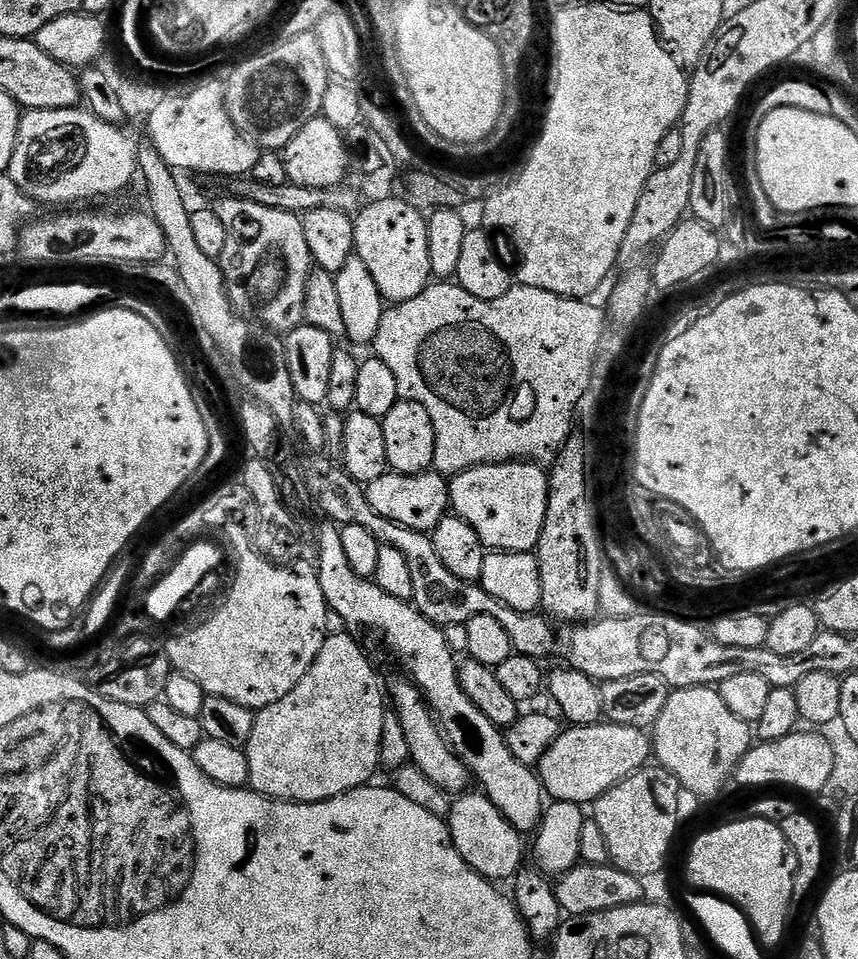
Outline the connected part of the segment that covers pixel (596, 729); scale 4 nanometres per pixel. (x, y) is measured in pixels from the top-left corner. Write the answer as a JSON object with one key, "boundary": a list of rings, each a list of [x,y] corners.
{"boundary":[[[607,722],[572,726],[561,731],[554,746],[546,750],[538,765],[538,775],[545,793],[553,801],[591,805],[599,796],[606,794],[606,790],[645,767],[651,756],[653,759],[654,744],[650,736],[648,741],[648,736],[645,729]]]}

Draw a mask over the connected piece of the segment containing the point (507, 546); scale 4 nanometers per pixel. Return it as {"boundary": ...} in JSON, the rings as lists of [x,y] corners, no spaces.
{"boundary":[[[527,459],[501,460],[499,464],[479,464],[470,470],[451,477],[448,485],[450,508],[455,515],[461,516],[483,542],[485,549],[494,552],[535,553],[542,538],[542,526],[546,522],[548,505],[548,472],[540,469],[536,462]]]}

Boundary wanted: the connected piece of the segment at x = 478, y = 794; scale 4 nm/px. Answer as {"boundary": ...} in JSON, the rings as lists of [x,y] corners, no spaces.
{"boundary":[[[465,791],[451,801],[446,817],[448,832],[452,836],[452,845],[462,854],[462,858],[478,874],[493,882],[511,881],[521,868],[525,867],[524,840],[525,837],[508,821],[490,802],[483,791]]]}

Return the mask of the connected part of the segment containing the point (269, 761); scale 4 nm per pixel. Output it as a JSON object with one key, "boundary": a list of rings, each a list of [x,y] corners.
{"boundary":[[[348,632],[329,635],[318,658],[314,658],[314,666],[306,670],[306,678],[302,678],[286,698],[256,712],[254,734],[250,734],[246,745],[250,762],[248,784],[254,792],[261,792],[272,800],[289,800],[291,804],[322,802],[371,785],[372,775],[380,768],[379,747],[385,711],[386,688],[380,685],[380,676],[368,661],[363,646]]]}

